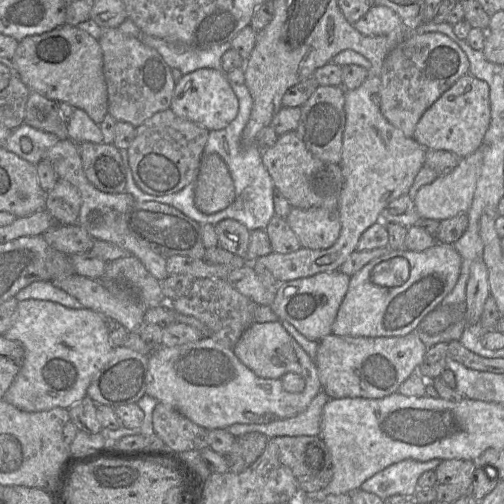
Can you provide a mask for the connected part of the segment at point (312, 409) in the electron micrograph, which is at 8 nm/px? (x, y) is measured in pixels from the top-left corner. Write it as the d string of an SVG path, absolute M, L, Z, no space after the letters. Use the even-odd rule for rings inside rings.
M321 391L303 412L294 417L276 420L267 424L233 424L227 427L226 430L235 437L251 432L264 434L268 438L318 436L320 434L323 407L329 400L329 396Z

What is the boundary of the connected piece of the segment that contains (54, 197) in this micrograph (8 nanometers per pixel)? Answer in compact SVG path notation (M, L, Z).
M58 180L47 193L44 209L53 217L56 225L77 224L81 207L81 196L76 187Z

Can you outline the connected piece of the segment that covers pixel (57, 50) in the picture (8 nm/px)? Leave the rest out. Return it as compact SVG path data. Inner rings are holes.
M64 24L19 41L12 62L30 92L84 110L98 125L108 113L108 89L99 40L77 26Z

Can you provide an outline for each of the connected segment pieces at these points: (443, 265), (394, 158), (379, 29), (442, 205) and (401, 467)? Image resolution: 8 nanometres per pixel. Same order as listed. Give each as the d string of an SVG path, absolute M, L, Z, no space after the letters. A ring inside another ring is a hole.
M439 243L421 252L391 251L373 259L350 277L346 295L332 325L332 334L348 337L396 337L415 332L422 320L438 308L455 287L461 262L461 256L452 244Z
M370 74L358 88L345 91L346 122L339 164L344 184L338 202L341 223L338 239L327 249L301 247L287 254L272 251L256 259L279 283L339 270L349 255L356 251L362 233L380 221L382 210L395 199L409 194L416 175L425 165L426 149L414 138L406 137L382 115L380 87L379 76Z
M373 5L353 24L353 27L365 36L379 36L401 30L403 23L392 9L387 6Z
M479 148L468 157L460 159L459 165L451 173L439 176L432 183L422 186L412 197L421 219L443 221L468 213L473 203L481 171L482 156Z
M411 459L392 464L378 472L360 486L360 489L377 495L382 500L392 495L412 499L418 490L418 479L426 471L435 470L442 460L419 462Z

